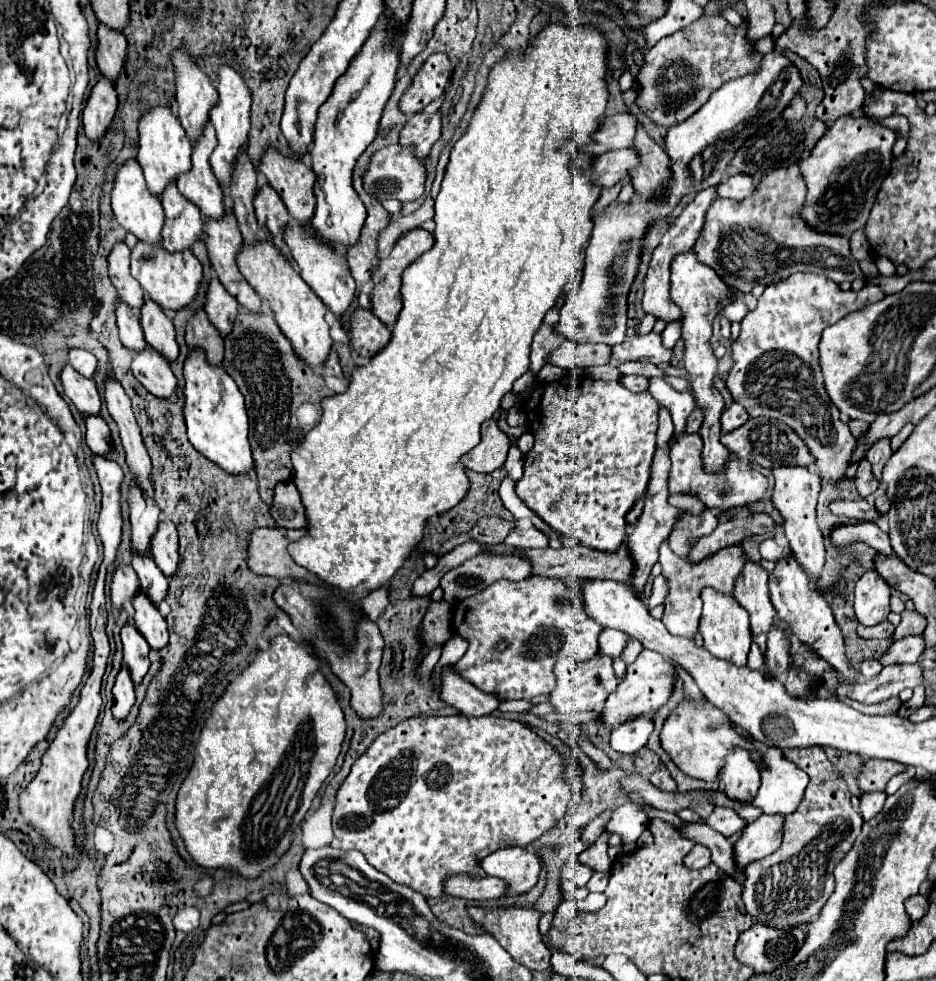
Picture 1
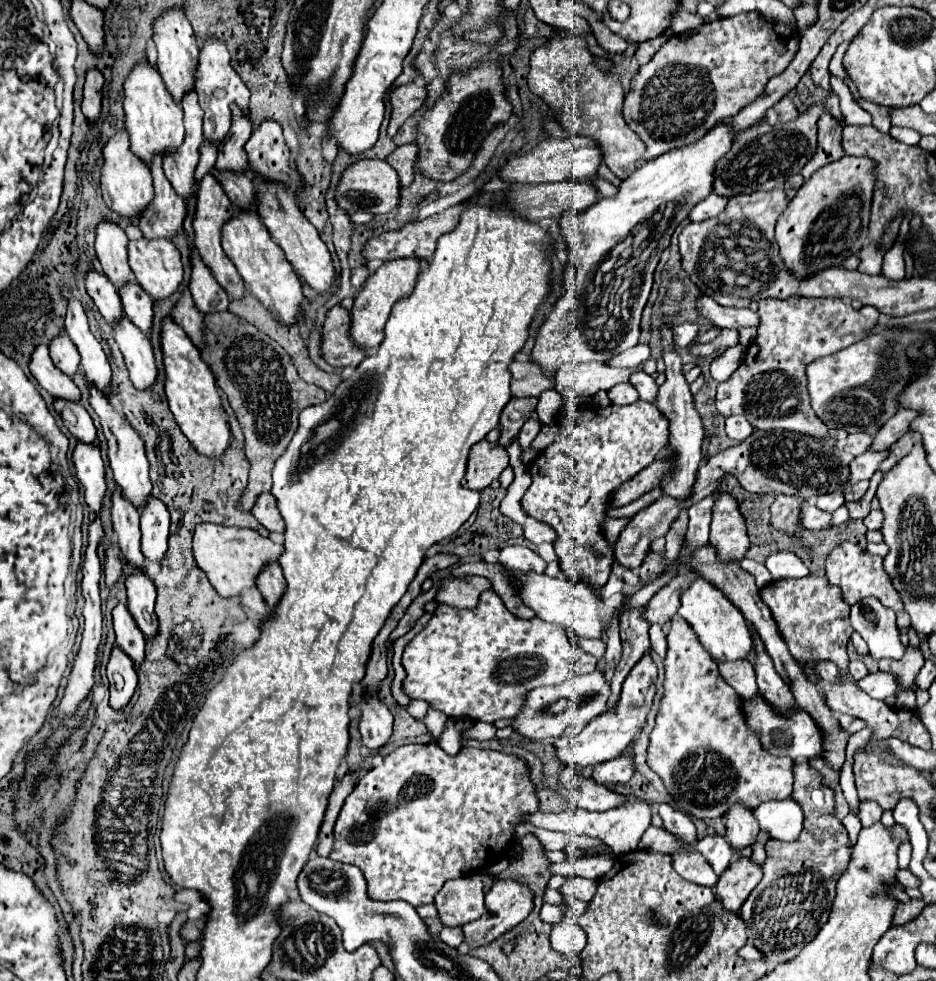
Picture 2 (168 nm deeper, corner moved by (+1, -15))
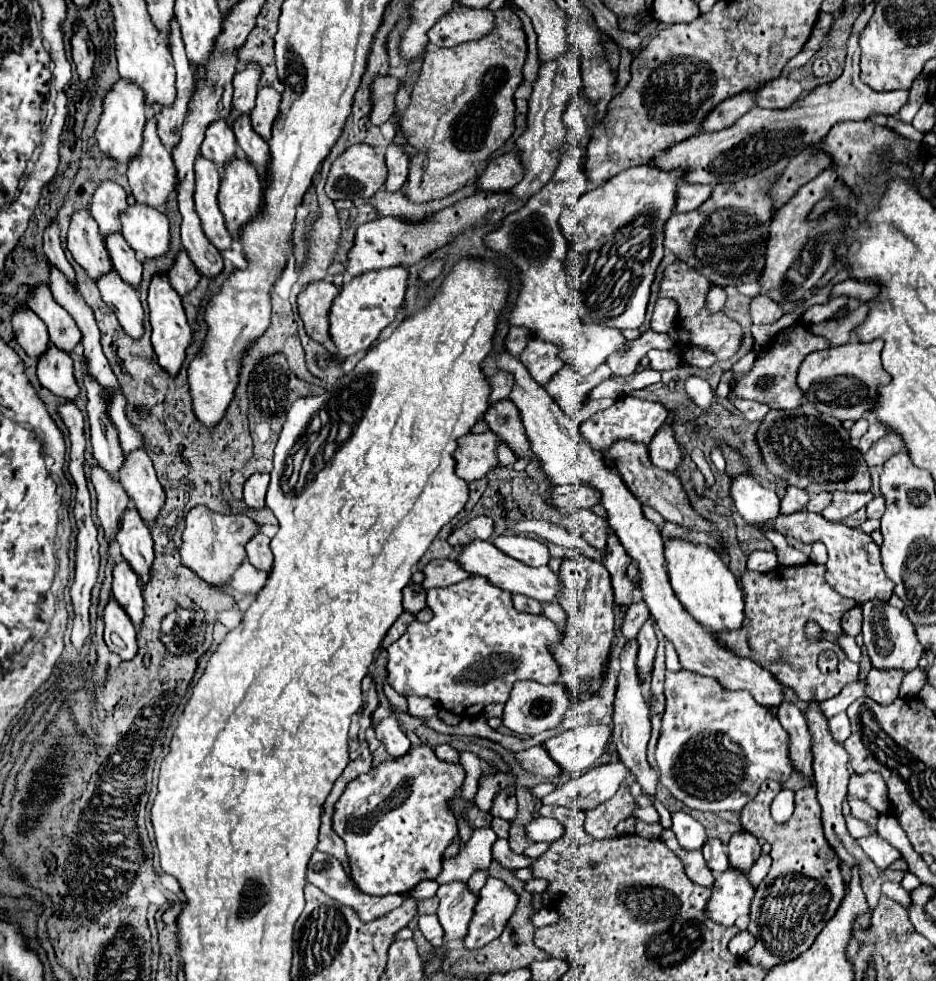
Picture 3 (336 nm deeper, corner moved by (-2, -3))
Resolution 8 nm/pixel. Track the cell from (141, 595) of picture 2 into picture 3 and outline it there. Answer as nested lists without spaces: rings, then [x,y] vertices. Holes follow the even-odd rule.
[[[127,508],[127,512],[123,512],[115,540],[121,546],[123,558],[131,564],[131,568],[145,584],[149,580],[149,570],[153,564],[153,540],[151,530],[139,516],[137,508]]]

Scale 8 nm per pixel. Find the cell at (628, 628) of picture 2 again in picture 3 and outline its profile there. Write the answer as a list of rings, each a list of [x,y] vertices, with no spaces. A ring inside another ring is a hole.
[[[627,642],[625,648],[621,650],[621,672],[619,672],[619,684],[617,684],[617,694],[615,694],[615,712],[613,712],[613,742],[617,746],[621,762],[627,766],[631,776],[641,784],[641,790],[651,800],[655,800],[659,778],[657,778],[657,772],[647,762],[647,742],[649,742],[649,734],[651,734],[651,722],[649,722],[649,708],[643,700],[643,688],[641,688],[641,680],[639,680],[637,668],[635,668],[635,660],[637,660],[637,644]]]

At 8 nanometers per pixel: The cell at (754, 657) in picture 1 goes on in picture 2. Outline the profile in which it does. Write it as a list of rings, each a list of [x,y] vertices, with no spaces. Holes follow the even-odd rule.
[[[748,660],[732,662],[732,664],[722,662],[722,664],[718,664],[718,672],[742,696],[748,696],[748,698],[756,696],[758,686],[756,686],[756,674],[754,674],[752,662],[748,662]]]

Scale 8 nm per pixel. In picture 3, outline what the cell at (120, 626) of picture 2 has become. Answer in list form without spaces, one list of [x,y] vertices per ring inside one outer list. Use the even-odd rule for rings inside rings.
[[[119,560],[113,566],[113,598],[123,604],[123,610],[129,614],[133,624],[139,624],[143,620],[139,576],[135,576],[135,570],[125,560]]]

